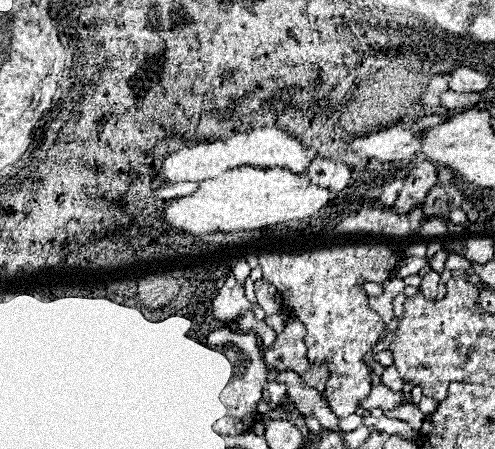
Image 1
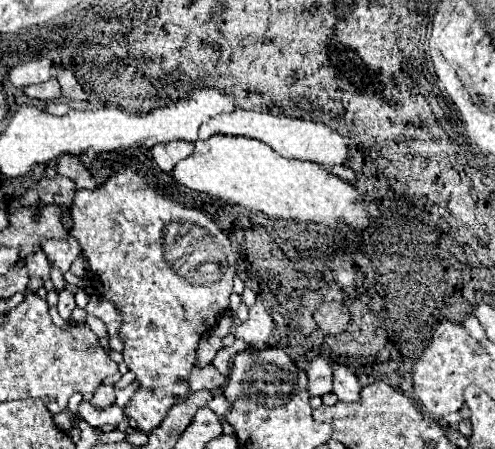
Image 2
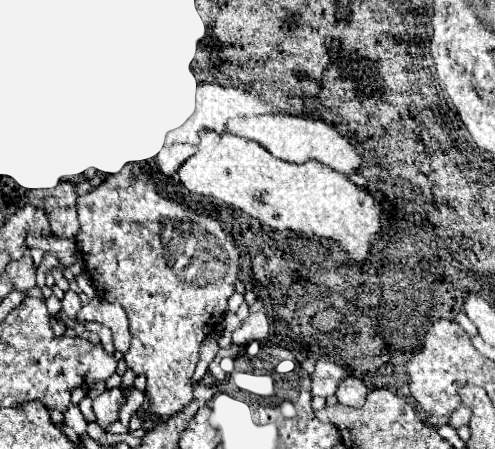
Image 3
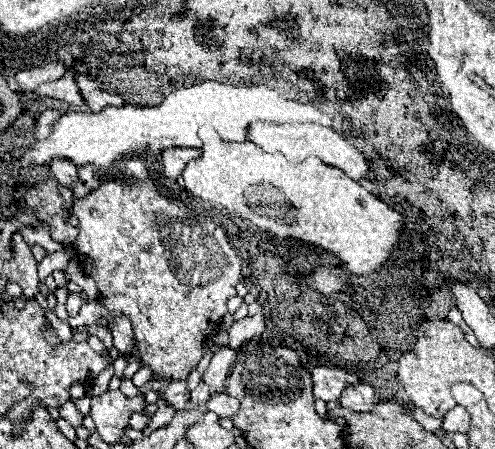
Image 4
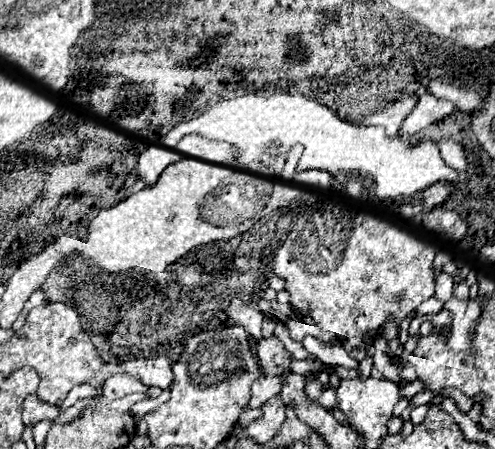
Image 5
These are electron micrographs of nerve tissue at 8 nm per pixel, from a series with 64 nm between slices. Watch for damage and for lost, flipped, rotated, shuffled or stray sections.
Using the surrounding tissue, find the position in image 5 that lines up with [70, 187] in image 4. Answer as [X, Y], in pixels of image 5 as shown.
[424, 215]

